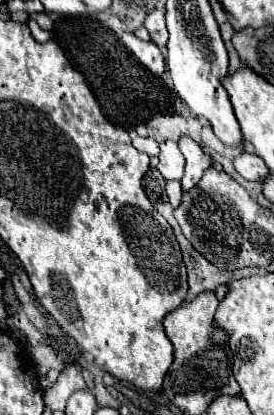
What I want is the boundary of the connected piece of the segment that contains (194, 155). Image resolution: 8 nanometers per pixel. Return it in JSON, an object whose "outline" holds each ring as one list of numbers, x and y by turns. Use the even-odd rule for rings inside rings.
{"outline":[[180,138,178,148,186,158,186,174,182,178,182,190,190,190,198,184,202,172,212,166,212,156,208,156,200,148,200,144,196,144,192,138]]}

